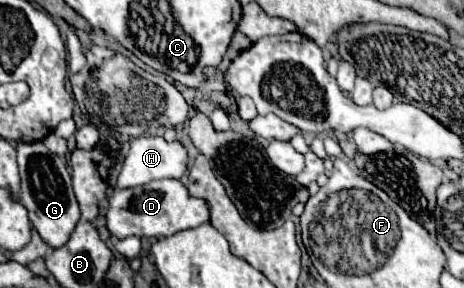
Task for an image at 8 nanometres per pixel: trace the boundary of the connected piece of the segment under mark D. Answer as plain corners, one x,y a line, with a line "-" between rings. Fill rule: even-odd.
159,179
141,187
113,191
107,209
107,227
113,237
167,237
177,231
197,227
209,221
209,205
199,197
191,197
179,179

